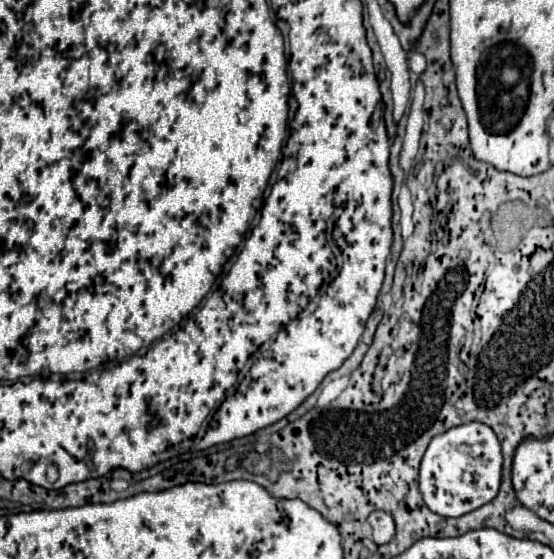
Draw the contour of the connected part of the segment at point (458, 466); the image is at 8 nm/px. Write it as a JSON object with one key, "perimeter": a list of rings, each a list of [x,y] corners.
{"perimeter":[[[469,422],[455,426],[439,436],[435,436],[421,460],[419,490],[429,510],[439,516],[463,516],[491,502],[501,484],[501,446],[495,432],[481,424]]]}

